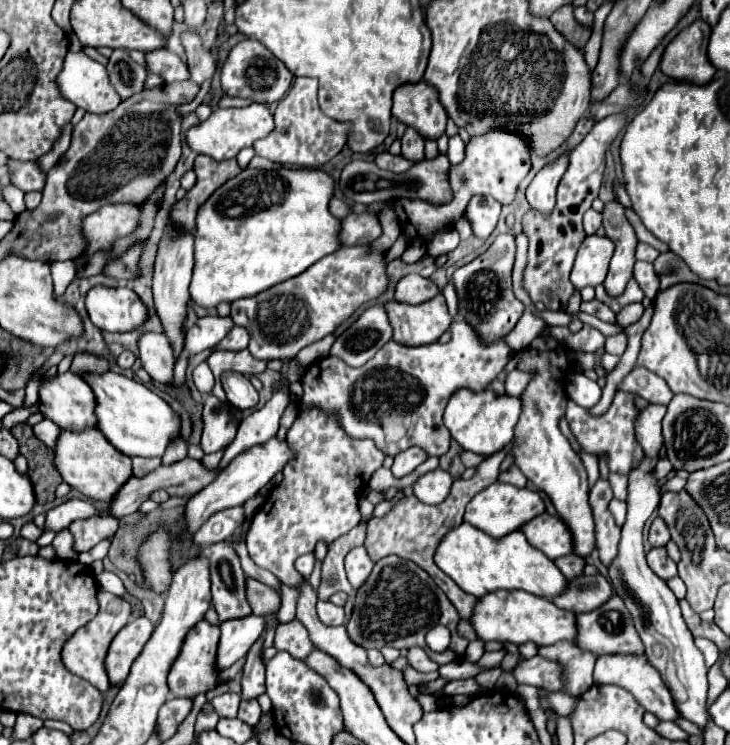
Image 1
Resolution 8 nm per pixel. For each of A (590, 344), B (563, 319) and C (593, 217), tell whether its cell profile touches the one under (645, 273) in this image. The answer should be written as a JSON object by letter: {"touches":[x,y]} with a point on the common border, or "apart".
{"A":"apart","B":"apart","C":"apart"}

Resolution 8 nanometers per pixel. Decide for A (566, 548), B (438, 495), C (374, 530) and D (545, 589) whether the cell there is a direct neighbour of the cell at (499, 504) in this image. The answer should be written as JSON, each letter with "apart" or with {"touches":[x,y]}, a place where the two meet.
{"A":{"touches":[532,519]},"B":"apart","C":{"touches":[474,495]},"D":{"touches":[488,533]}}

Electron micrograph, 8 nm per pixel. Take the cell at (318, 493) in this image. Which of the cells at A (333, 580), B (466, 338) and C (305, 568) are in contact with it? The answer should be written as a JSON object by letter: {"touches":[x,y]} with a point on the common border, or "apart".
{"A":{"touches":[345,533]},"B":{"touches":[360,438]},"C":{"touches":[296,566]}}

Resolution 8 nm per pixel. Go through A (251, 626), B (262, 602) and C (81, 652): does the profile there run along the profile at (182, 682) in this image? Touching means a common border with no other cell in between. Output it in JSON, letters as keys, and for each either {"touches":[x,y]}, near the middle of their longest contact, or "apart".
{"A":{"touches":[217,649]},"B":"apart","C":"apart"}

